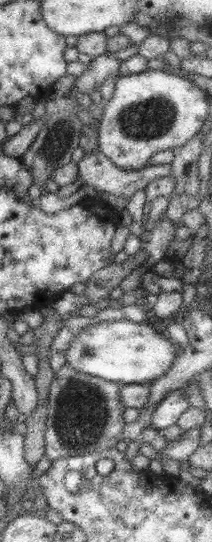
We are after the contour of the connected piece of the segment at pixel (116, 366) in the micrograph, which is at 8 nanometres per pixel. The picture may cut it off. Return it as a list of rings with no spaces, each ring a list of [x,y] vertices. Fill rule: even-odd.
[[[126,320],[93,324],[78,332],[64,352],[66,365],[72,369],[121,384],[146,384],[162,377],[176,356],[172,341],[156,327],[146,322],[133,323]]]

